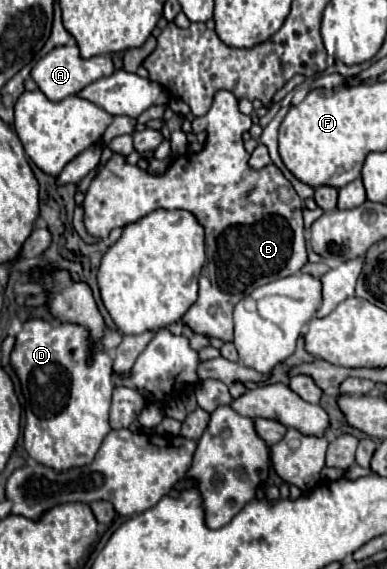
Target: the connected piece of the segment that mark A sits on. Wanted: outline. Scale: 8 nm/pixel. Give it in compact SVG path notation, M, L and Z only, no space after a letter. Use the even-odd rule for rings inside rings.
M61 46L61 48L53 48L47 56L43 56L31 70L31 78L35 80L35 84L39 86L39 90L51 100L51 102L61 102L67 96L75 96L79 94L85 86L89 86L91 82L111 76L113 74L113 62L109 56L93 56L89 60L79 56L79 48L77 46Z

